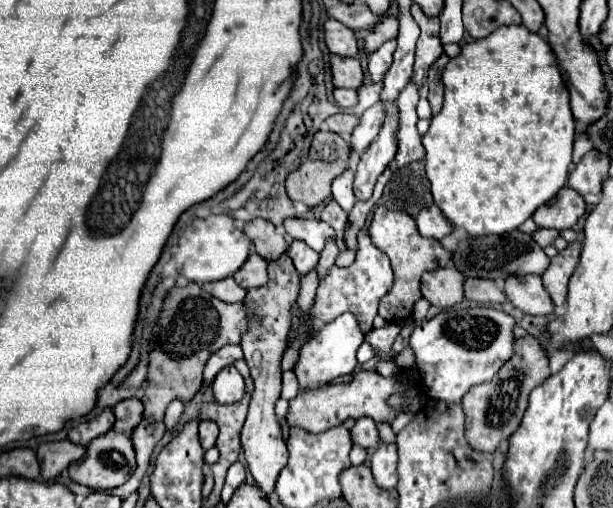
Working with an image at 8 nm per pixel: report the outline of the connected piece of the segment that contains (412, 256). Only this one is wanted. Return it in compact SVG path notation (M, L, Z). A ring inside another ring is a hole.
M378 207L374 211L374 219L372 219L368 233L370 233L372 243L388 255L388 259L392 263L392 271L394 271L394 285L392 285L390 293L386 293L380 299L378 315L388 323L404 323L412 315L414 303L422 297L422 293L420 293L422 273L446 267L450 261L450 253L438 241L422 237L418 233L412 217L408 217L406 213L400 213L400 211L384 209L384 207Z

